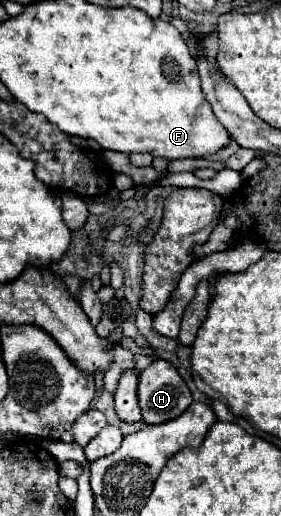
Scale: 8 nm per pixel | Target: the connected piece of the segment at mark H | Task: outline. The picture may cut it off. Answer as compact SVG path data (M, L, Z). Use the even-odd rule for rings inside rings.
M156 359L138 377L138 403L142 421L158 425L182 415L190 407L192 395L172 363Z

